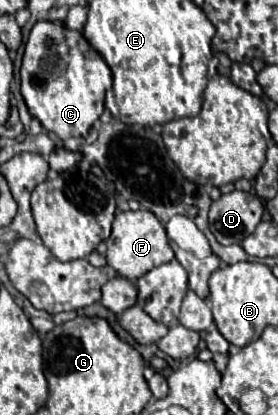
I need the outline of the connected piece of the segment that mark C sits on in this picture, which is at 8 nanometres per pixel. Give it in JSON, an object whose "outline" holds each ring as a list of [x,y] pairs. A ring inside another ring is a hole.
{"outline":[[[40,21],[32,27],[30,39],[26,43],[20,75],[22,75],[22,97],[28,105],[30,115],[38,119],[44,129],[54,133],[62,141],[70,137],[78,137],[78,139],[88,137],[90,127],[104,111],[104,93],[108,87],[112,87],[110,67],[100,57],[100,53],[90,47],[84,35],[80,31],[72,31],[50,21]]]}

